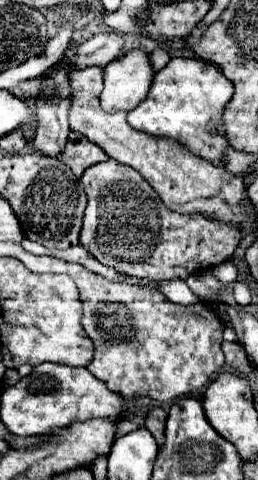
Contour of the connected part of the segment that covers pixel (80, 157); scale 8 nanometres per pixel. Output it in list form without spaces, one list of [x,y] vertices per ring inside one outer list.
[[[70,132],[68,144],[62,152],[62,162],[76,174],[76,178],[80,178],[86,168],[104,160],[108,160],[108,156],[104,154],[104,150],[100,150],[98,144],[90,142],[78,132]]]

